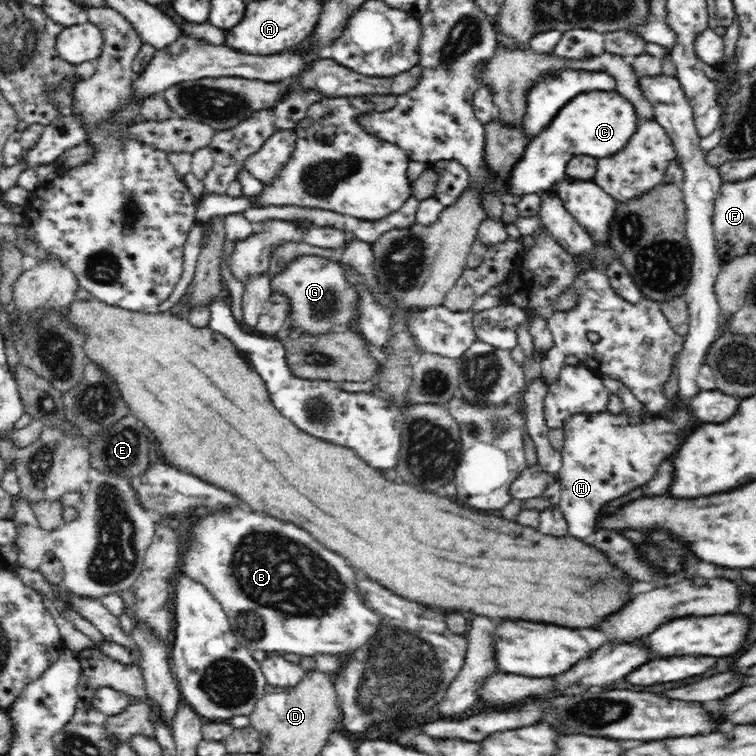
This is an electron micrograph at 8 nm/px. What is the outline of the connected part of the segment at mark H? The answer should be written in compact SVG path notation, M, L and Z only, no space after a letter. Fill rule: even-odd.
M682 406L682 410L672 412L672 416L654 416L650 424L642 424L634 415L614 416L609 411L601 411L592 414L573 414L566 418L563 424L564 431L564 447L561 448L563 464L558 472L559 483L561 484L561 501L559 507L562 509L564 518L570 526L569 534L574 534L576 538L588 538L594 530L594 522L592 516L598 514L598 510L614 500L620 498L624 494L628 494L632 488L639 488L640 485L646 486L648 480L652 480L654 472L658 472L658 468L667 458L672 457L678 444L681 444L678 438L666 438L666 434L662 432L676 432L682 430L684 426L688 426L690 420L690 412Z

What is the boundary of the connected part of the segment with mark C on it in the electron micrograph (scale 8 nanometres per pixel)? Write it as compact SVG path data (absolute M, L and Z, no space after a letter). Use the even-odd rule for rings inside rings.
M588 92L580 98L572 98L556 118L552 118L547 128L532 137L522 155L512 168L509 180L509 194L523 197L553 189L556 183L565 178L566 166L576 156L604 158L611 156L628 144L636 128L636 111L628 100L616 92Z

